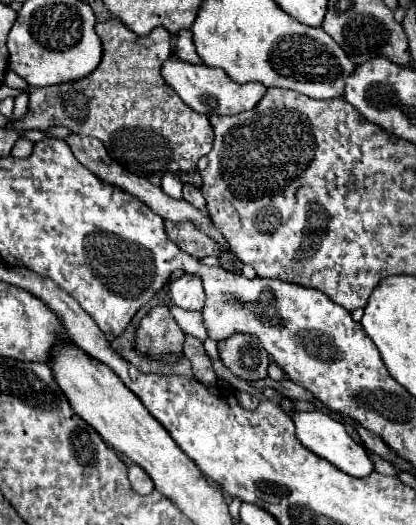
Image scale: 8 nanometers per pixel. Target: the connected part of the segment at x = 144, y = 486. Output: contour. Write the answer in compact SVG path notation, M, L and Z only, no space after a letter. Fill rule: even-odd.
M130 465L130 467L128 467L128 479L130 479L130 483L132 483L132 489L134 489L136 493L140 493L140 495L148 495L148 493L154 491L152 479L150 479L148 473L146 473L142 467L138 467L138 465Z

